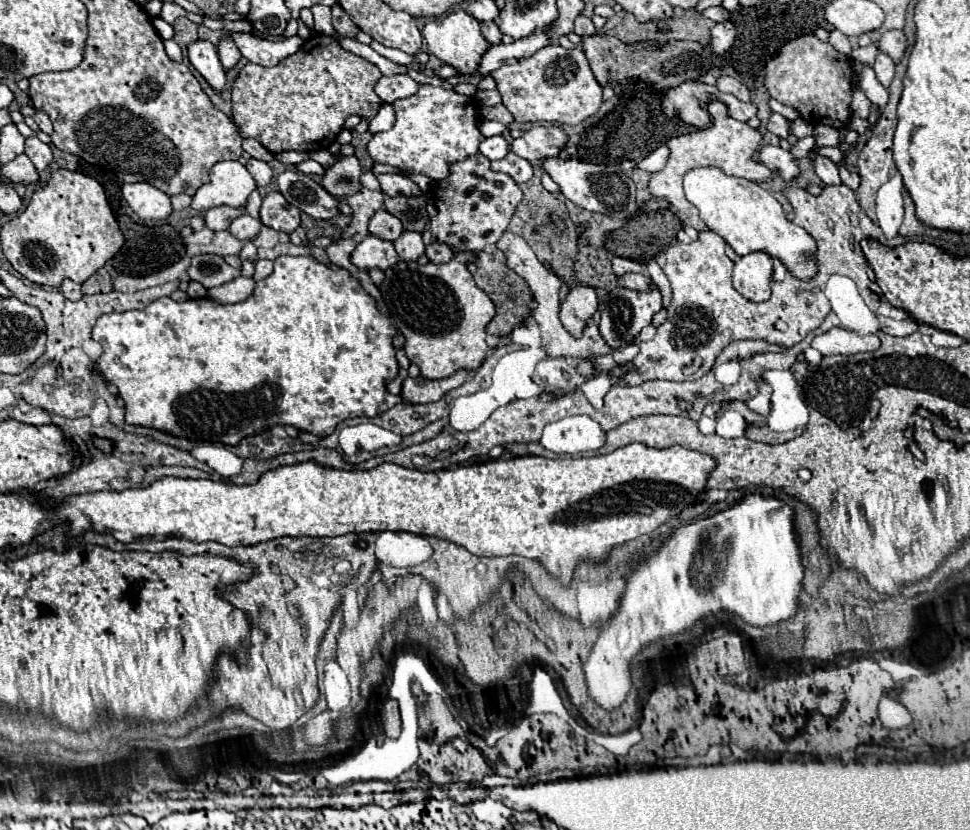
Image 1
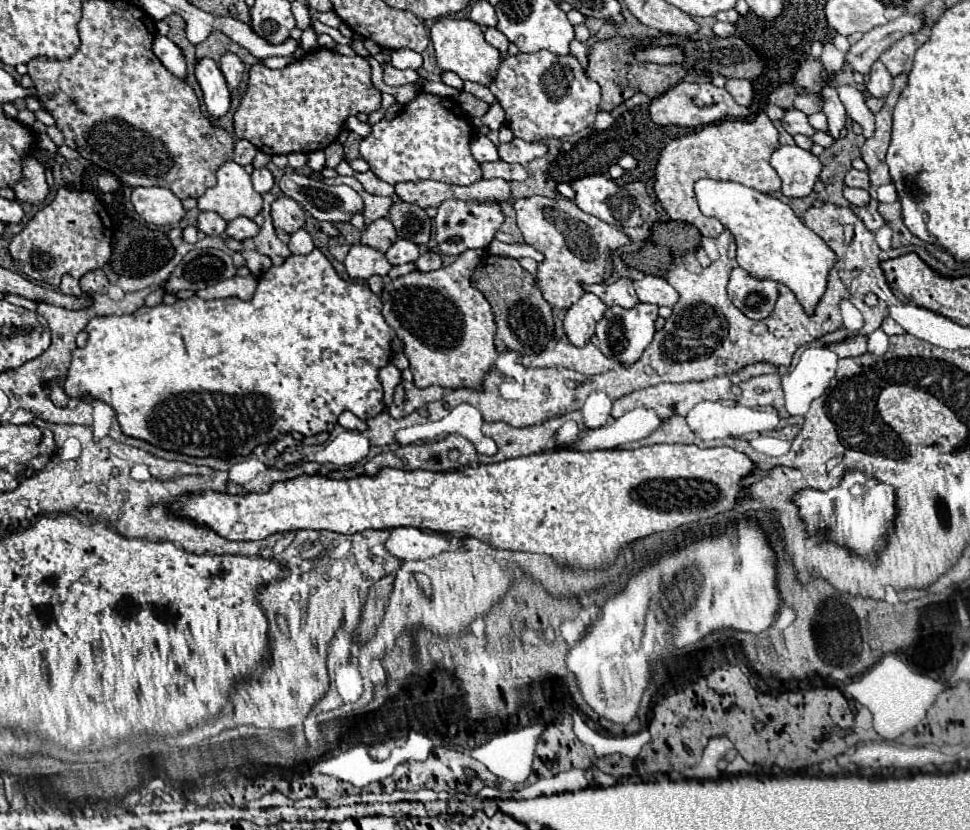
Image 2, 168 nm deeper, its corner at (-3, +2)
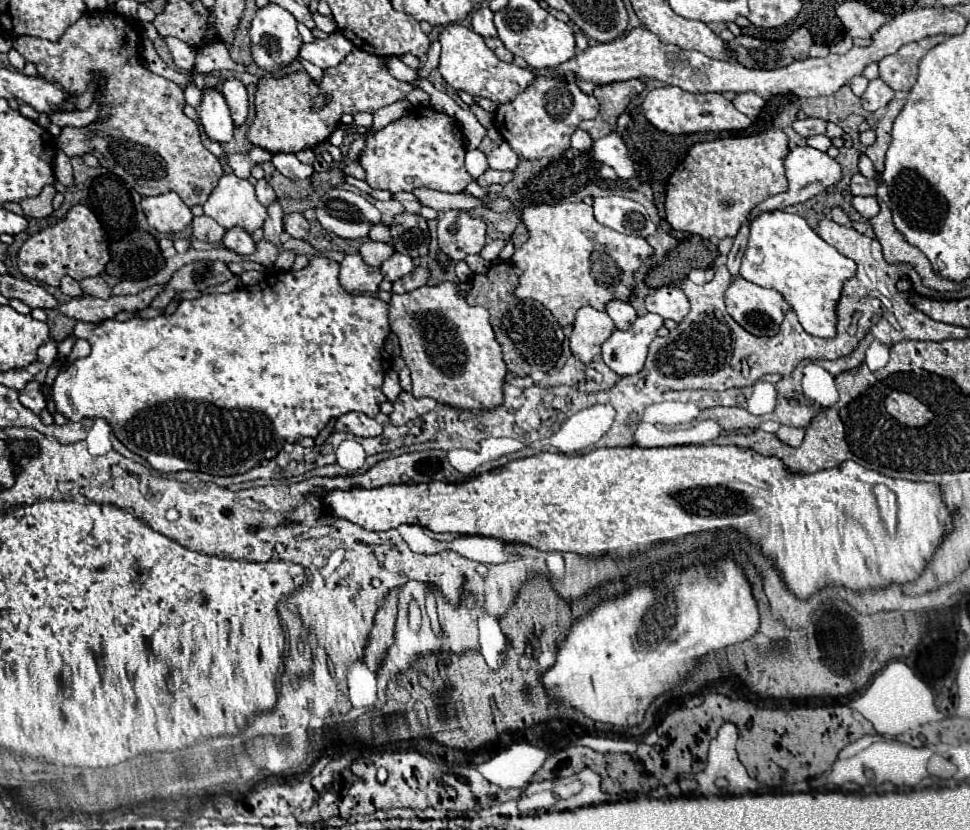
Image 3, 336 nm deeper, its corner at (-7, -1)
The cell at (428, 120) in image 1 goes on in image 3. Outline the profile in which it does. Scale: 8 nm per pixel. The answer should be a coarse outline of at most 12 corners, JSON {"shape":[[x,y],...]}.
{"shape":[[414,107],[366,137],[372,189],[474,181],[454,117]]}

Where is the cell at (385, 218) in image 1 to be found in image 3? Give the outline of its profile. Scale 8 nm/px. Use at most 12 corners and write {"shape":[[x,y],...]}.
{"shape":[[366,239],[360,247],[362,259],[380,267],[394,247]]}

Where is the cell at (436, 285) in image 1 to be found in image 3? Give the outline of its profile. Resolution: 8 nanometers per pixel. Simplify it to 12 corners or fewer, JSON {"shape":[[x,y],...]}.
{"shape":[[458,283],[392,293],[412,395],[502,403],[488,311]]}

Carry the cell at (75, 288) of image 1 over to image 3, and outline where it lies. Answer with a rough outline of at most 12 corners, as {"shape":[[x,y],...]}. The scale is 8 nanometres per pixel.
{"shape":[[62,277],[60,291],[70,297],[80,297],[80,283],[72,277]]}

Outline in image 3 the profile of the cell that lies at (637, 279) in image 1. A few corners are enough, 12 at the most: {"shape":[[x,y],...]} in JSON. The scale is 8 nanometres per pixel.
{"shape":[[658,287],[646,309],[680,323],[690,311],[682,289]]}

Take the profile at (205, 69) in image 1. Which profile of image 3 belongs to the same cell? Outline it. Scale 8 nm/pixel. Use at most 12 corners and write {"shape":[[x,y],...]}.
{"shape":[[216,87],[204,89],[200,121],[212,141],[232,139],[230,107]]}

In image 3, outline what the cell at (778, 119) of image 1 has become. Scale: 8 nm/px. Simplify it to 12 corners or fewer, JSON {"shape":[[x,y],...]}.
{"shape":[[798,119],[792,129],[802,137],[824,135],[824,119]]}

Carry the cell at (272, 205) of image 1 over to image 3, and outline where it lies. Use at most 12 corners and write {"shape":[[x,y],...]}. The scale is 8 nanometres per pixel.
{"shape":[[302,213],[284,217],[284,231],[306,239],[308,221]]}

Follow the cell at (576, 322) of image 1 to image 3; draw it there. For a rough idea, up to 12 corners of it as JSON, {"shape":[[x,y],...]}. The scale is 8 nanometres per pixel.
{"shape":[[590,305],[576,313],[572,355],[590,363],[614,331],[610,315]]}

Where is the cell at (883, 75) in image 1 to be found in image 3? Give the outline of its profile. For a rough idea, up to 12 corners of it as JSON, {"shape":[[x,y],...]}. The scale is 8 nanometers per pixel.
{"shape":[[878,77],[862,95],[862,107],[876,111],[888,105],[894,91]]}

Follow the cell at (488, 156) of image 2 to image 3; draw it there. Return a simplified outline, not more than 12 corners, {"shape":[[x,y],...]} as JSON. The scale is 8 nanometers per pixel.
{"shape":[[480,149],[466,153],[466,171],[478,179],[486,169],[486,153]]}

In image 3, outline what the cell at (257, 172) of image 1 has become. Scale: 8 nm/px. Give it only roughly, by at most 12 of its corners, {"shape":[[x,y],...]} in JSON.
{"shape":[[266,179],[256,183],[256,197],[266,207],[276,199]]}

